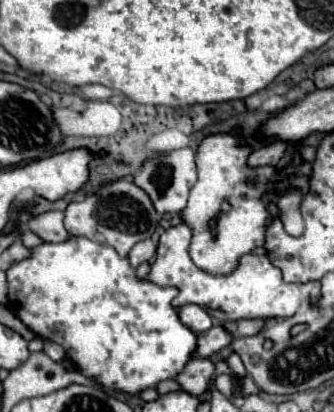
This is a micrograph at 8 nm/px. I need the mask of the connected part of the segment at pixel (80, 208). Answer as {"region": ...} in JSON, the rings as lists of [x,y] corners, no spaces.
{"region":[[[126,180],[106,184],[96,194],[88,196],[86,200],[72,202],[66,208],[64,216],[66,216],[64,226],[72,236],[84,236],[92,242],[108,244],[122,258],[128,256],[134,244],[150,238],[160,222],[160,214],[154,210],[150,196],[134,182],[126,182]]]}

